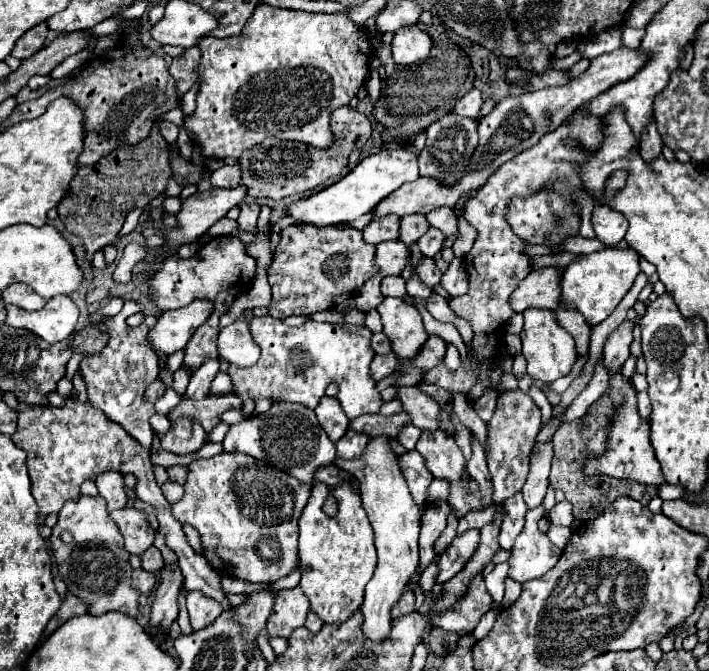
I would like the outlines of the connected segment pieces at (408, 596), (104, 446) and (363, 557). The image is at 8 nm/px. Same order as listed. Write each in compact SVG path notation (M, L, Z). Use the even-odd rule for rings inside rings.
M404 589L404 595L400 597L400 603L396 603L396 607L392 607L392 617L396 619L398 615L406 615L414 611L414 593L410 589Z
M66 399L66 405L60 409L50 405L28 407L20 403L18 431L12 435L12 443L28 453L26 467L32 481L32 495L38 503L40 515L44 517L50 513L58 513L68 499L76 499L76 495L80 495L80 485L86 479L94 481L104 471L118 471L122 475L132 473L136 477L138 499L156 509L160 529L164 529L162 535L166 537L166 545L178 555L178 563L186 581L186 591L200 591L210 599L218 601L224 611L232 609L220 587L222 577L218 575L218 571L212 569L206 557L194 553L194 549L188 545L180 521L172 517L170 503L164 499L158 483L154 481L150 451L140 447L140 443L136 443L136 439L132 439L120 425L108 421L100 409L92 407L90 403L78 403L72 399Z
M315 482L308 505L300 517L300 587L310 599L312 611L324 623L340 623L346 621L352 611L362 605L364 587L372 579L376 567L376 549L374 549L374 531L368 523L366 511L360 503L358 487L352 483L340 483L332 489L324 483ZM328 495L334 495L338 503L336 515L326 515L322 505Z

